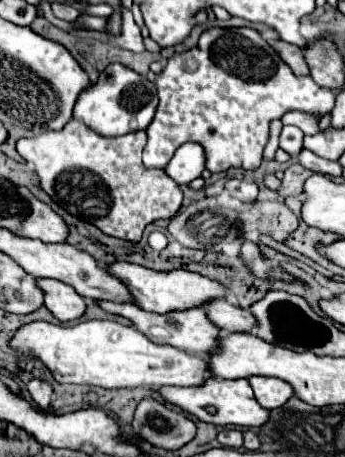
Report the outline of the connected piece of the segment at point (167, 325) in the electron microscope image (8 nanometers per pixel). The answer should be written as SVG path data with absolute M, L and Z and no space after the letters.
M99 299L95 303L103 311L109 311L109 313L115 313L115 315L129 319L135 325L135 329L139 329L143 335L147 335L153 343L165 343L165 345L171 345L171 347L177 347L177 349L183 349L189 353L197 353L197 355L211 353L217 345L219 329L205 317L205 313L201 309L169 311L169 315L157 315L157 313L149 313L133 303L113 303L113 301L105 301L105 299Z

